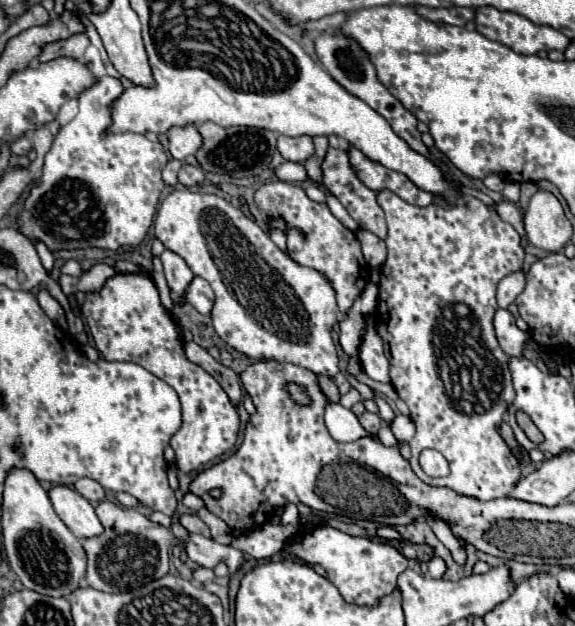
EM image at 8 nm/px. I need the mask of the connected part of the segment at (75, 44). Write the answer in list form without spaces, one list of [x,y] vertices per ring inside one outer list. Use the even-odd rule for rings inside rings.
[[[82,32],[82,34],[74,34],[66,40],[58,40],[58,42],[52,42],[52,44],[44,44],[42,46],[42,52],[38,56],[38,60],[54,60],[54,56],[78,56],[78,60],[84,58],[84,50],[88,48],[90,40],[88,36]]]

